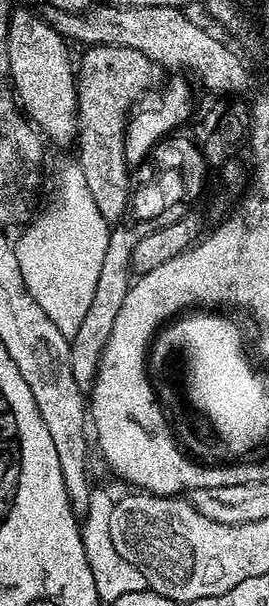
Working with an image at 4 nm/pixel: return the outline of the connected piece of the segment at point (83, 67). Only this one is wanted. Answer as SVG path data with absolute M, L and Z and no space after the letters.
M96 44L85 49L82 61L76 64L78 85L78 148L77 167L82 169L84 182L96 207L104 218L118 222L127 215L132 199L130 172L126 169L126 125L132 109L155 87L154 61L140 50L128 46Z

